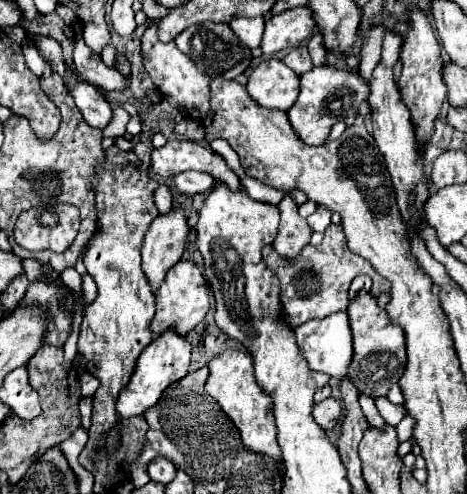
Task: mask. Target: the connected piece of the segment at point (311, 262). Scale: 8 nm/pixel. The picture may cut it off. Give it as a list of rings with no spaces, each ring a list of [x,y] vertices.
[[[330,225],[324,231],[324,239],[320,245],[306,245],[296,259],[282,259],[274,251],[272,245],[262,249],[266,265],[274,265],[274,273],[280,277],[280,297],[284,307],[284,317],[292,327],[298,327],[310,319],[320,319],[336,311],[346,311],[348,307],[348,289],[354,277],[368,275],[372,279],[372,295],[390,291],[390,281],[384,279],[364,257],[354,255],[348,245],[340,225]]]

